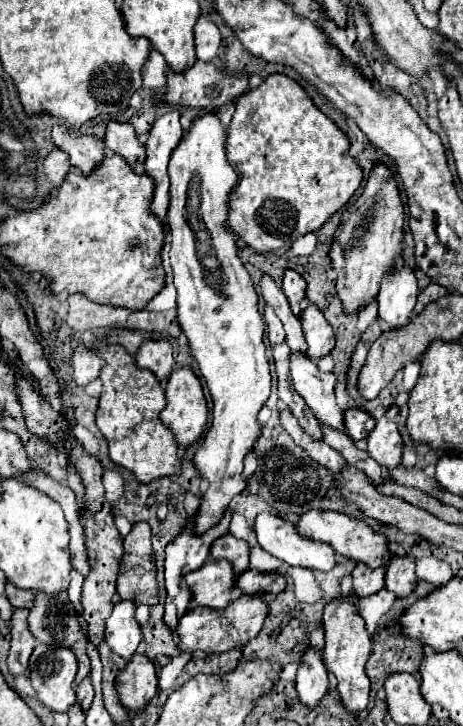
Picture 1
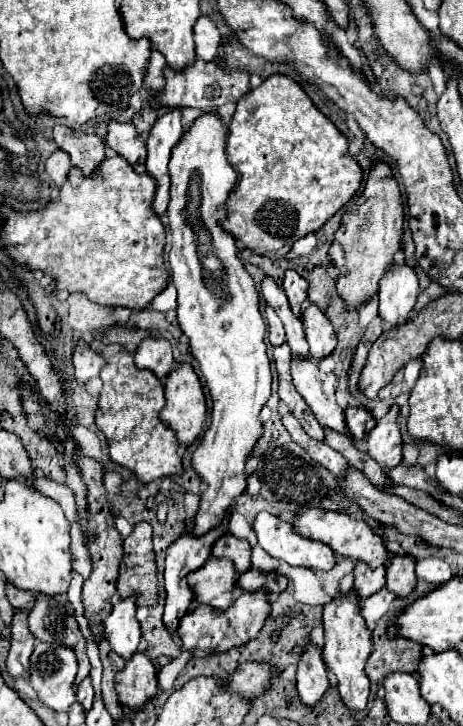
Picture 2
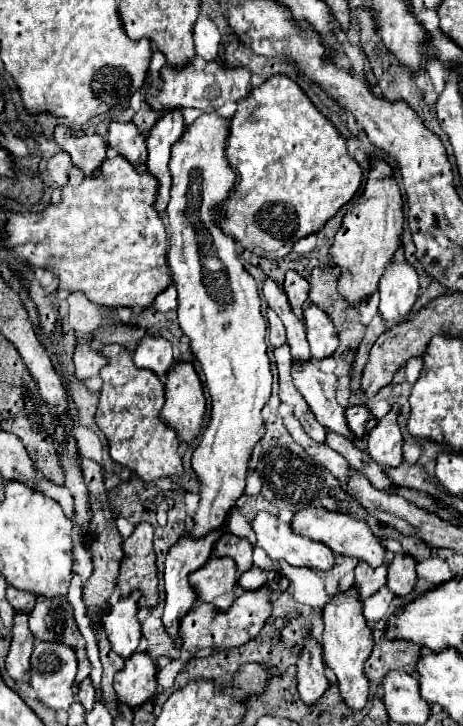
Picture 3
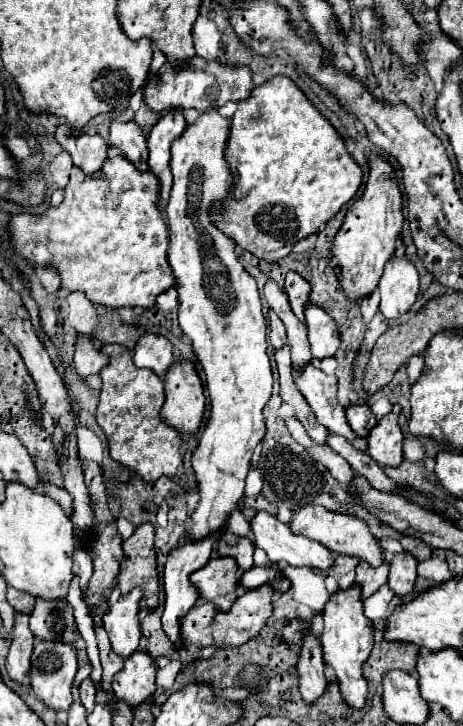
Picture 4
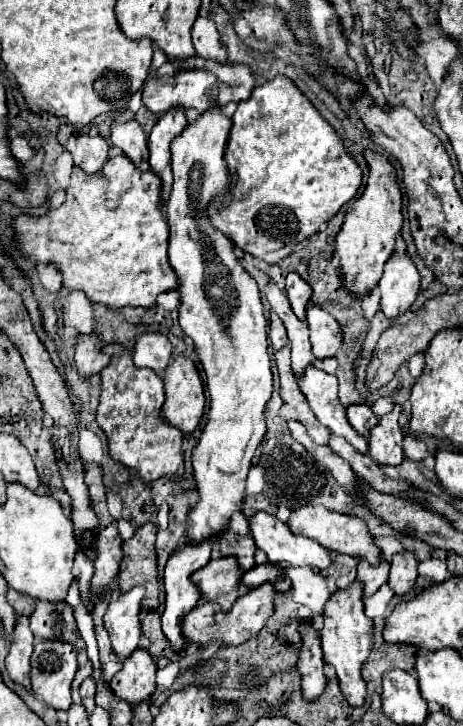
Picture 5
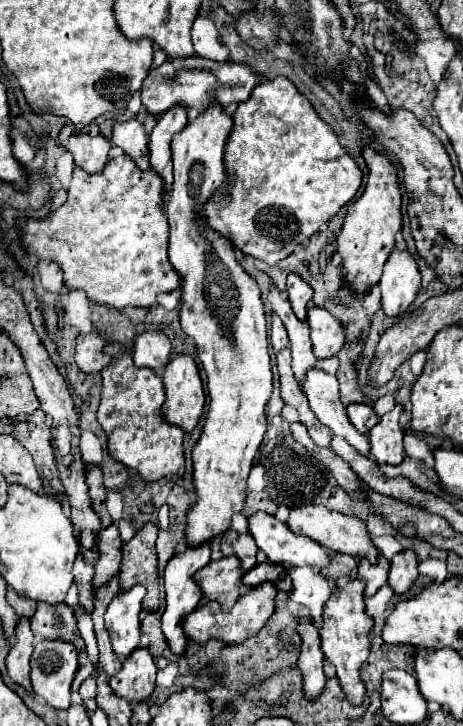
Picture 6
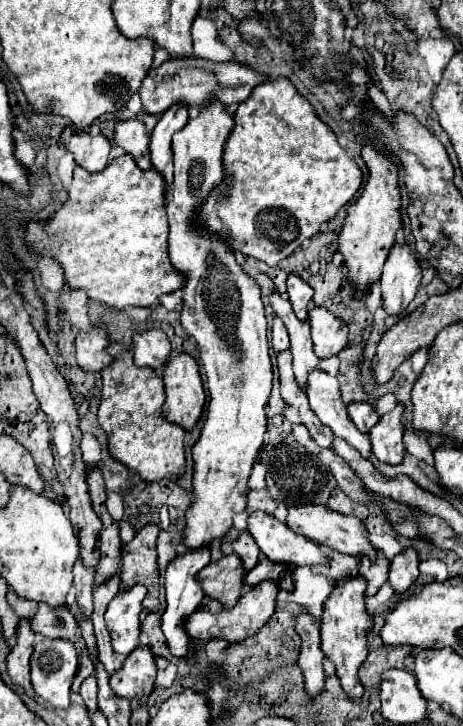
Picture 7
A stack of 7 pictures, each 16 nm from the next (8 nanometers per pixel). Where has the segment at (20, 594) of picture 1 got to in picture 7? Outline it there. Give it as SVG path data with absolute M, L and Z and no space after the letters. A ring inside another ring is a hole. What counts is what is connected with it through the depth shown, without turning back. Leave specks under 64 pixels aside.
M8 592L8 604L14 608L14 612L20 616L20 618L26 618L26 620L30 620L34 614L36 614L36 608L38 608L38 604L36 602L30 602L30 600L22 600L22 598L18 598L16 596L16 592Z

